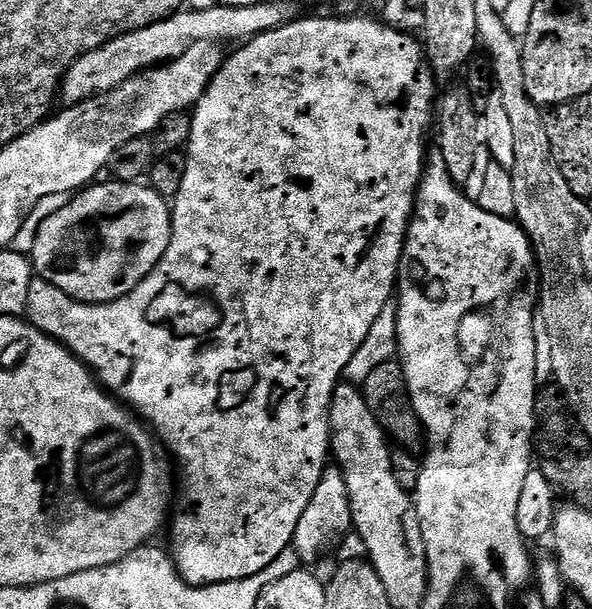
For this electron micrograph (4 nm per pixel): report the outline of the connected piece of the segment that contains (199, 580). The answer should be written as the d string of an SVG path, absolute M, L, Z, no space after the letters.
M297 17L295 22L287 22L276 30L268 30L265 34L257 34L255 38L245 41L239 47L241 50L233 58L231 55L221 65L220 70L212 77L204 94L197 100L194 109L191 111L192 135L186 147L188 160L186 176L182 176L182 188L176 193L176 197L170 206L172 212L170 248L166 248L162 260L152 269L150 276L146 276L146 280L142 280L142 284L138 284L129 294L113 302L80 302L77 298L72 298L66 292L62 292L62 288L58 288L49 282L33 280L30 284L27 317L32 325L38 327L42 333L50 335L55 342L61 342L61 344L67 346L85 366L91 369L103 389L107 390L113 398L119 400L123 405L135 411L151 427L155 437L162 443L163 449L165 451L168 449L184 465L184 471L181 472L180 478L184 481L184 498L186 501L194 501L204 490L204 530L192 530L192 518L188 514L180 514L172 522L170 557L176 567L176 573L189 586L217 586L223 582L237 582L243 578L252 578L258 572L262 572L267 568L271 562L276 561L277 556L282 551L292 546L292 537L298 528L298 520L302 520L302 512L306 512L306 504L310 504L310 500L314 496L314 488L318 488L318 484L322 480L325 469L330 462L332 395L335 394L337 386L341 385L346 364L350 364L354 352L358 352L358 348L362 348L362 340L366 340L366 335L369 334L370 328L374 328L374 320L378 320L378 316L382 316L384 309L393 301L394 291L398 286L400 258L404 255L404 239L408 237L408 223L412 221L412 211L416 204L416 187L419 186L420 180L424 176L424 167L426 165L424 141L428 138L428 129L431 126L433 129L434 126L433 110L438 102L438 93L436 94L437 79L426 65L425 48L417 39L415 42L410 35L403 34L402 31L395 30L394 27L387 26L384 22L375 22L372 18L362 17Z

